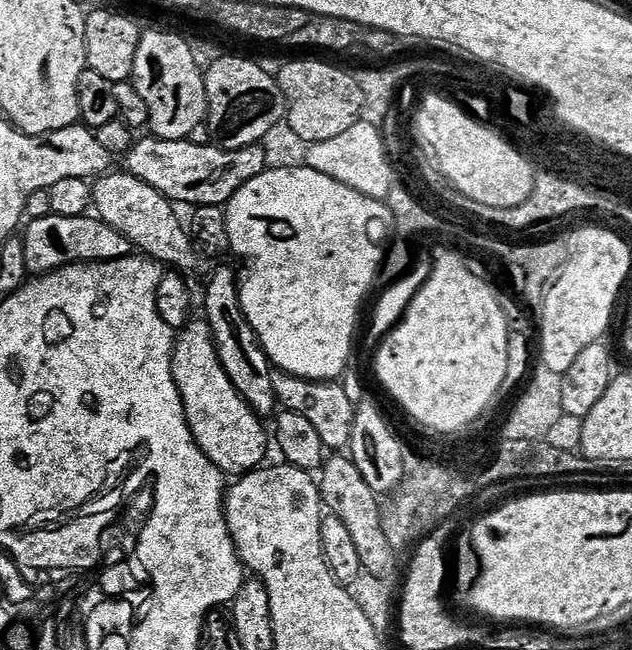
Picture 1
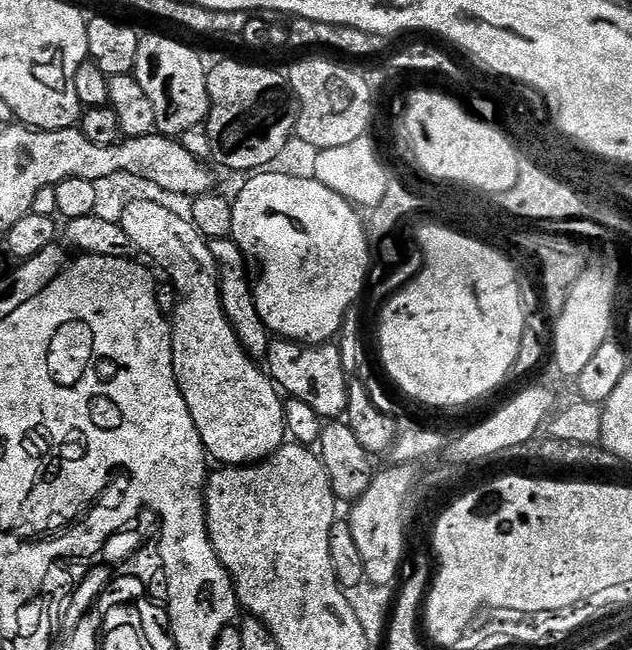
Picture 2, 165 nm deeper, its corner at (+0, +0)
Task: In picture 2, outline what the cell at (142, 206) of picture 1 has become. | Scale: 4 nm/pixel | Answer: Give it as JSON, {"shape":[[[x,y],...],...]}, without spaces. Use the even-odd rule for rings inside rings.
{"shape":[[[134,201],[119,225],[137,249],[140,247],[150,259],[157,260],[168,271],[167,279],[176,288],[176,310],[170,316],[174,374],[190,416],[198,426],[205,452],[224,466],[243,466],[268,459],[286,440],[286,400],[272,377],[242,346],[234,326],[224,313],[220,297],[220,267],[216,264],[211,243],[192,221],[178,218],[173,211],[158,206],[156,202]]]}

